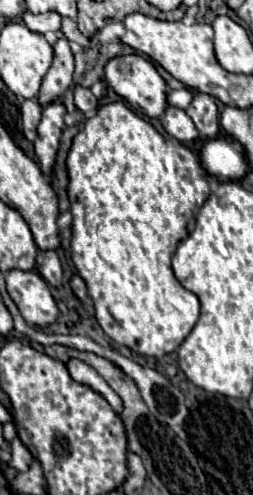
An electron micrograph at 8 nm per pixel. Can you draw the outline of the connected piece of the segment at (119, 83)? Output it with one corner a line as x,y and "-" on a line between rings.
121,55
113,57
105,65
105,81
109,87
123,97
131,107
139,107
147,117
163,117
163,111
169,107
167,103
167,83
155,69
155,65
149,59
143,59
141,55

